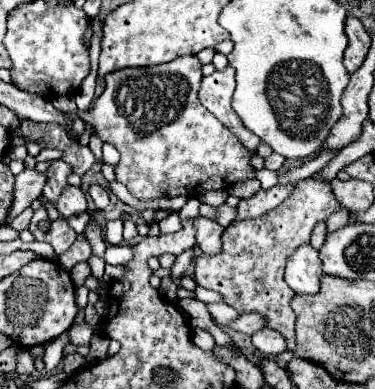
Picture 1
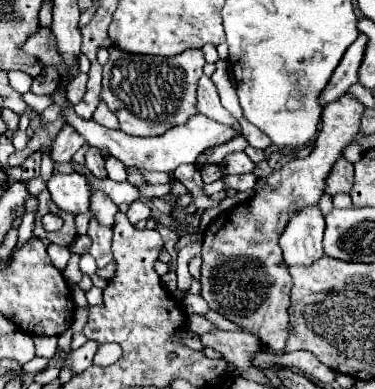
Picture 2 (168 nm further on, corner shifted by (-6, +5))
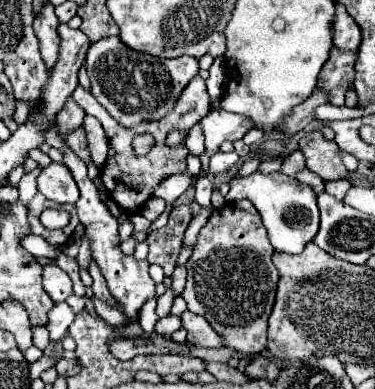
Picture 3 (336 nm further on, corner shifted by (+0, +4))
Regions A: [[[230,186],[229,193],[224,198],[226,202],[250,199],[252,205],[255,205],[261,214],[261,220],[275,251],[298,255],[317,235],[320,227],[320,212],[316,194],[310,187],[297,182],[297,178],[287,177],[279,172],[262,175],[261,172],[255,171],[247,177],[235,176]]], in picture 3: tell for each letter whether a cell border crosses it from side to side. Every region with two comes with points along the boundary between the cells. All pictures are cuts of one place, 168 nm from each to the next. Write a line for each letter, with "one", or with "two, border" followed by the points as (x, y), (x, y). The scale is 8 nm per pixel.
A: one

